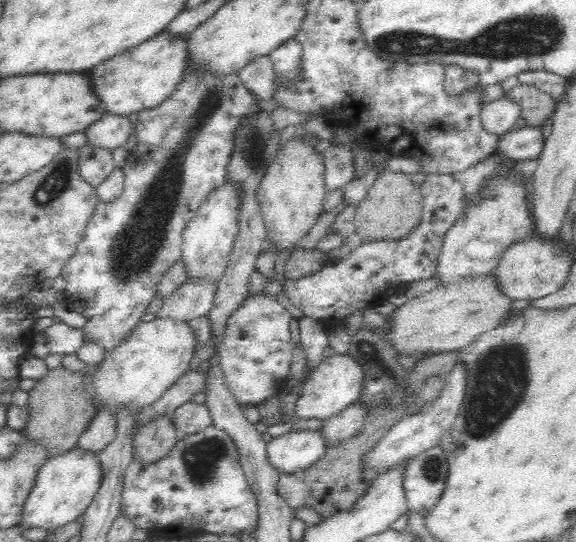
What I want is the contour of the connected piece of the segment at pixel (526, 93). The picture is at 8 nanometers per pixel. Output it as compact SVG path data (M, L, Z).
M519 83L506 93L510 99L520 103L522 118L528 126L540 126L548 119L557 106L552 95L532 85Z

